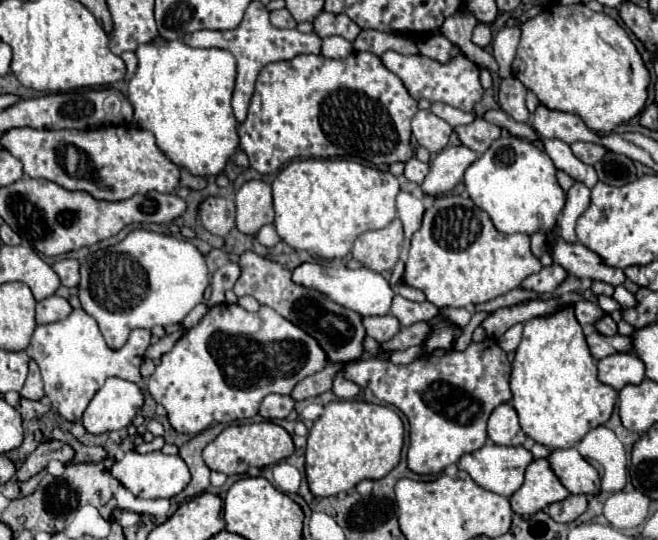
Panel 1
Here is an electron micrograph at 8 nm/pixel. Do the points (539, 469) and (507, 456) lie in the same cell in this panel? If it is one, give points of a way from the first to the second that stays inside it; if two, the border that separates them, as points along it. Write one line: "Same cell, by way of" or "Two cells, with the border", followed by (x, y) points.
Two cells, with the border (509, 498), (523, 485), (525, 471), (534, 459)

